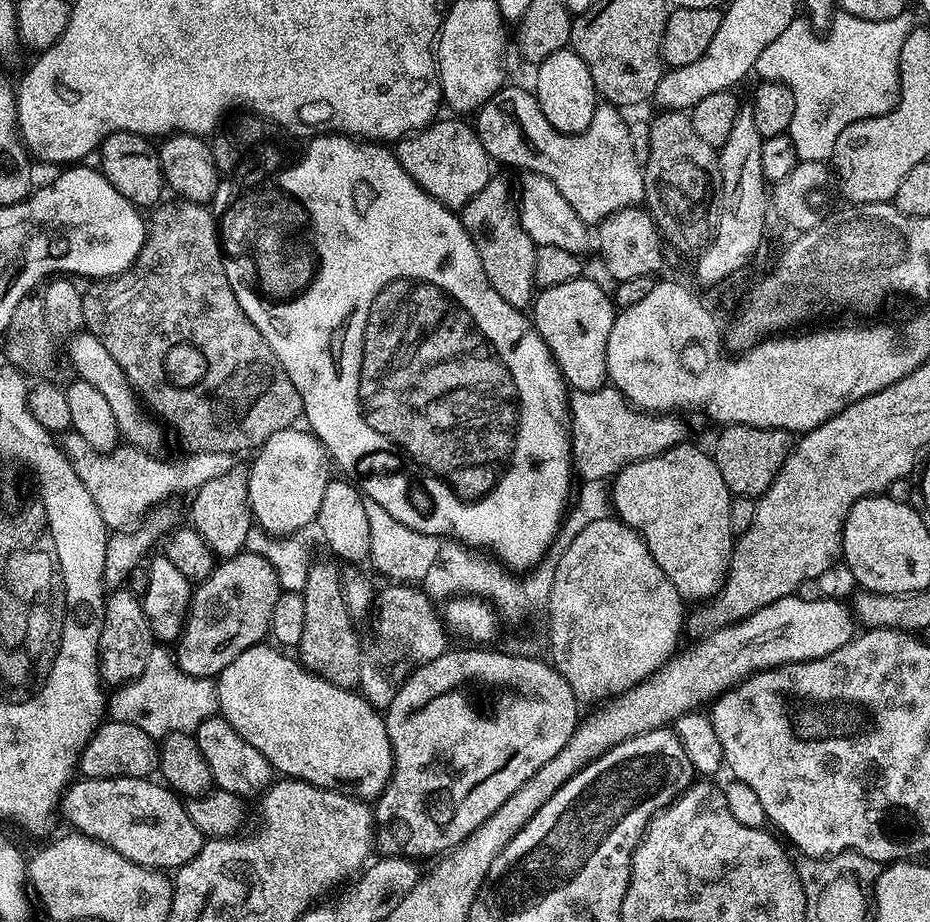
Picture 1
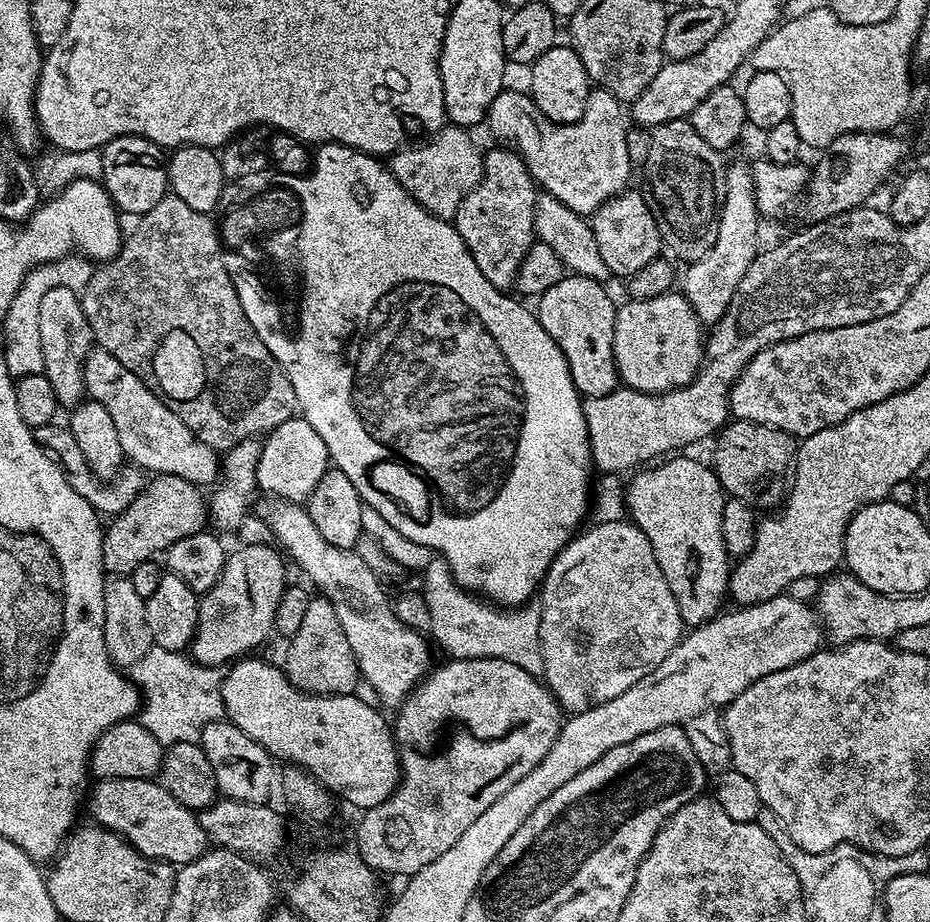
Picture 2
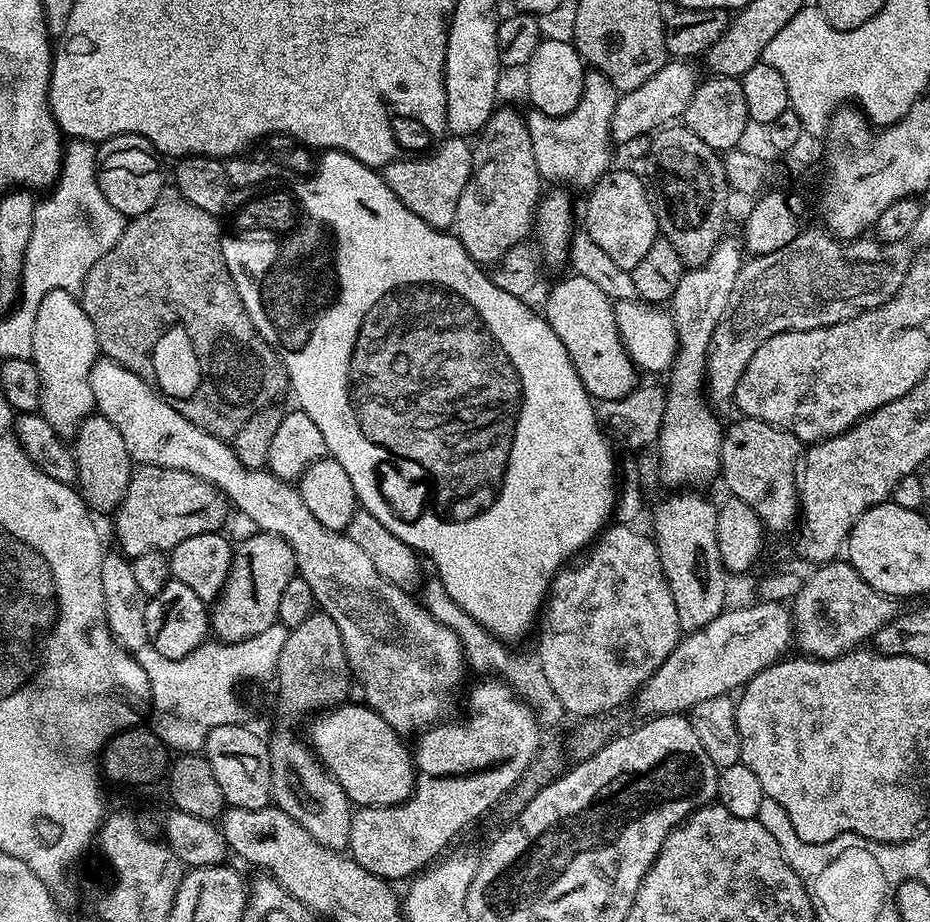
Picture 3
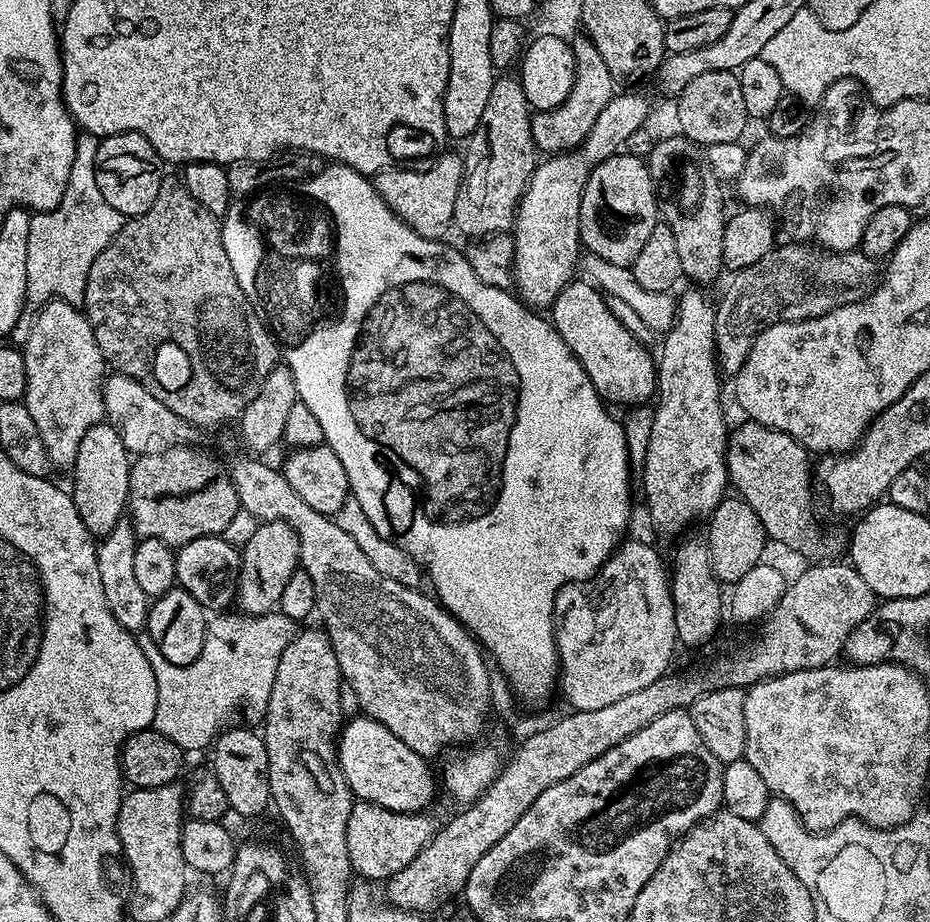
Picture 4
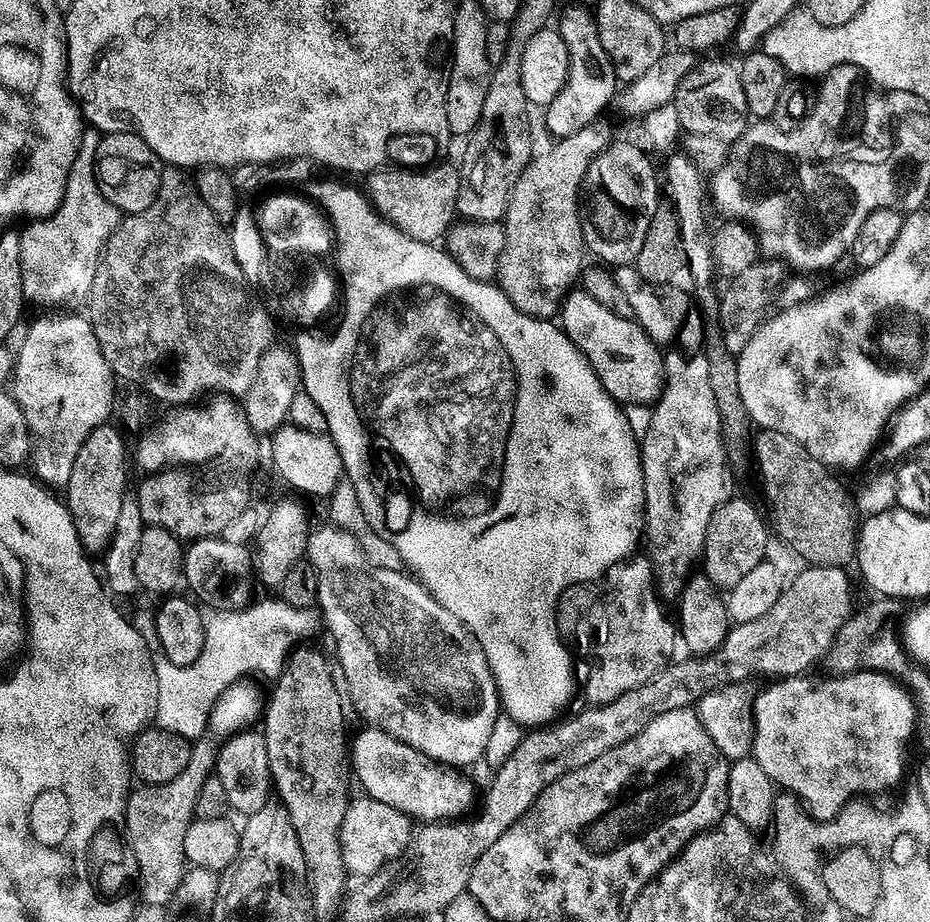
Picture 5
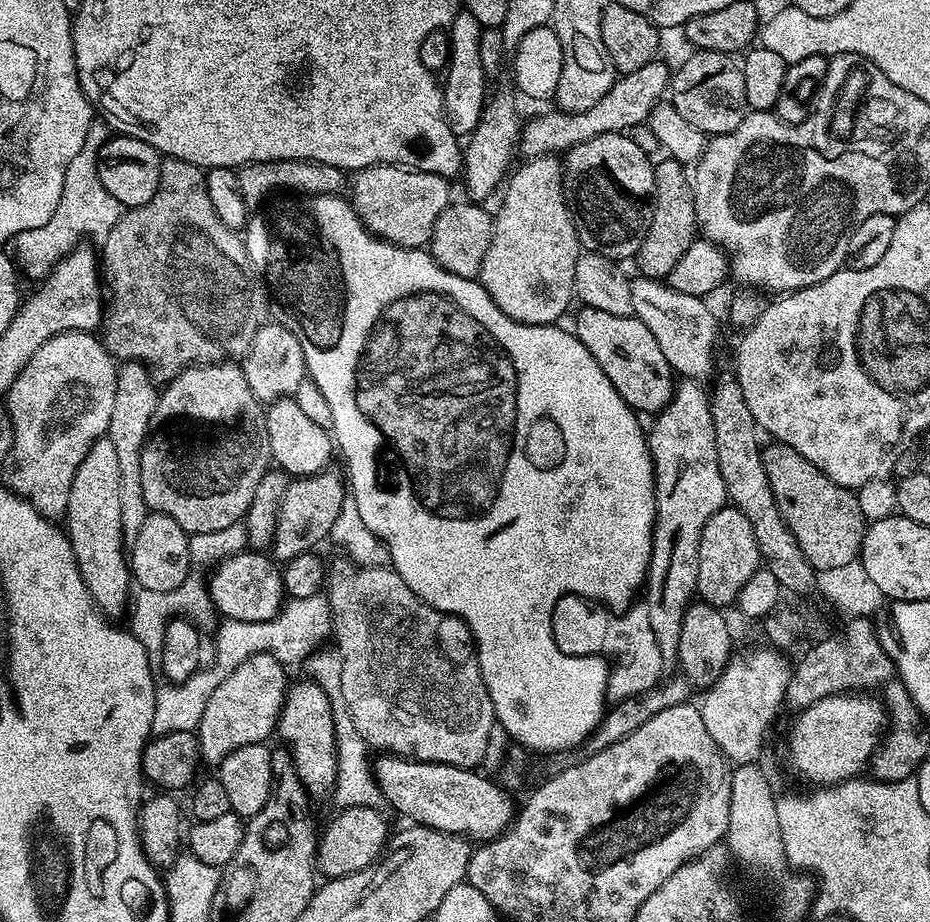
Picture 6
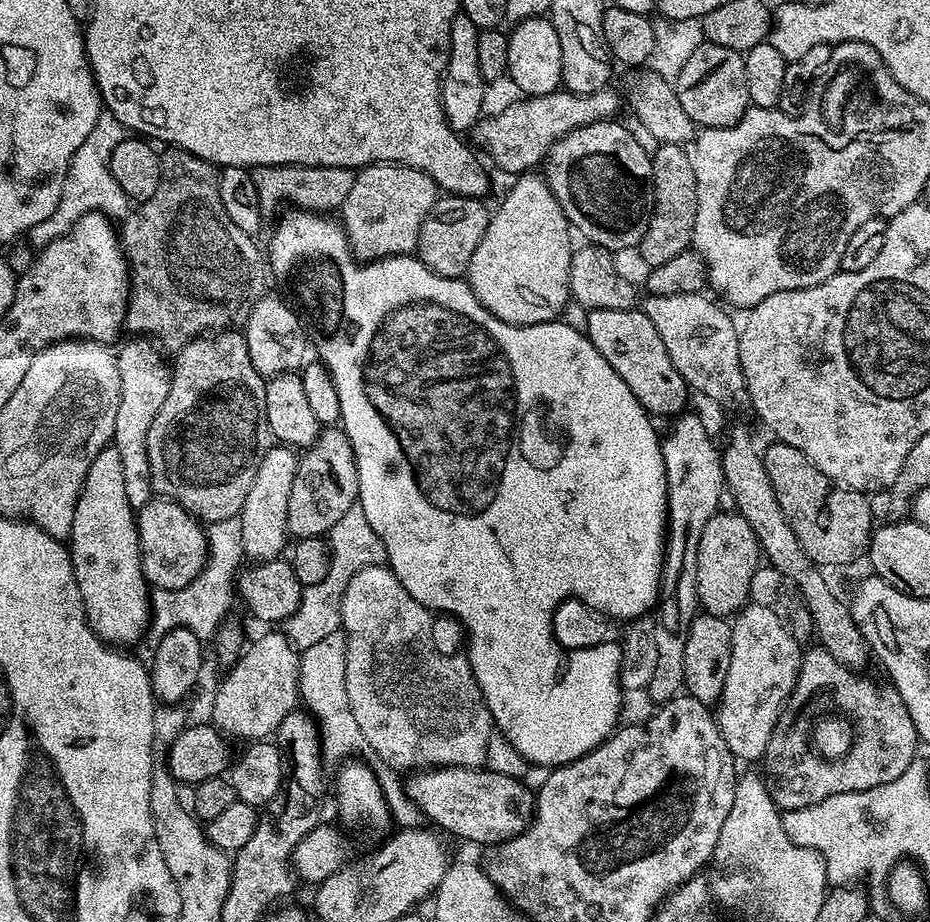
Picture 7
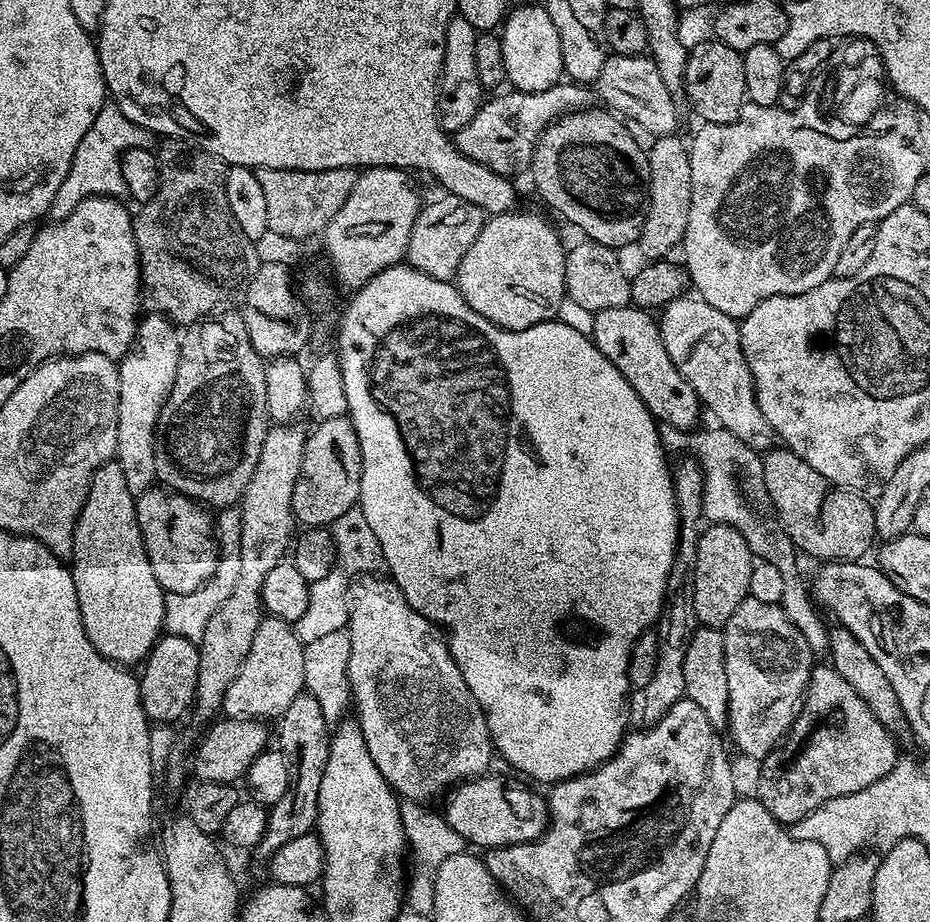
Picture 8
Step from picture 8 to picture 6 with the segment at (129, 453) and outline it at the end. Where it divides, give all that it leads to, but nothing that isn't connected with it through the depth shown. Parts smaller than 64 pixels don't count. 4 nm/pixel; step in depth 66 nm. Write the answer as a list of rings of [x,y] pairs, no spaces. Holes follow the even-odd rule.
[[[137,360],[121,363],[116,370],[116,389],[114,390],[114,411],[110,414],[110,426],[106,438],[114,446],[118,457],[120,485],[118,495],[122,509],[122,534],[125,545],[130,546],[138,538],[146,518],[150,515],[146,498],[142,498],[142,450],[148,440],[150,418],[156,409],[158,385],[152,379],[152,373]]]

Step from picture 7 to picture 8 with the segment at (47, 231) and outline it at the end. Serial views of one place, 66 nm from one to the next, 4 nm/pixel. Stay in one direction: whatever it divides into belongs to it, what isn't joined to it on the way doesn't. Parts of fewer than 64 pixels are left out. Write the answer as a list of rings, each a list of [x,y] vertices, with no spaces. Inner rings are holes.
[[[105,103],[98,118],[90,122],[90,130],[82,134],[82,142],[78,142],[78,150],[74,150],[74,162],[58,194],[54,194],[54,202],[48,207],[47,215],[53,221],[66,218],[66,214],[70,214],[74,206],[78,206],[78,202],[88,196],[127,197],[126,182],[122,178],[122,157],[132,148],[152,148],[153,144],[153,133],[130,122],[130,118],[126,118],[126,114],[122,114],[122,110],[117,108],[115,103]]]

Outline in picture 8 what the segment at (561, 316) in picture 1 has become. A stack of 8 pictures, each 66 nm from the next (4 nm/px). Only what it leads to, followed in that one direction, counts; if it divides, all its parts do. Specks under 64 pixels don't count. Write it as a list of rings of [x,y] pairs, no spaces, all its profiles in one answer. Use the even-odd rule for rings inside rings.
[[[635,306],[611,308],[595,313],[593,332],[590,337],[593,344],[602,350],[614,366],[618,366],[618,374],[634,386],[638,398],[660,424],[669,424],[679,428],[695,429],[700,420],[702,405],[694,386],[678,374],[678,366],[670,362],[670,354],[666,354],[666,346],[660,337],[660,326],[657,317],[651,311]]]

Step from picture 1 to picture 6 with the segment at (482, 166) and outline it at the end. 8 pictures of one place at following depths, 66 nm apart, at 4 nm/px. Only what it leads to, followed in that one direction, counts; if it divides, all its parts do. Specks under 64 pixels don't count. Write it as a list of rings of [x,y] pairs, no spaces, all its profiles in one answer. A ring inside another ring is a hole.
[[[375,164],[369,168],[359,169],[355,176],[356,181],[353,184],[351,181],[350,184],[352,209],[373,236],[388,240],[399,248],[424,248],[431,241],[438,216],[442,214],[442,210],[446,210],[446,206],[453,199],[452,192],[448,189],[449,177],[439,176],[433,172],[419,172],[416,168],[406,168],[398,164]]]

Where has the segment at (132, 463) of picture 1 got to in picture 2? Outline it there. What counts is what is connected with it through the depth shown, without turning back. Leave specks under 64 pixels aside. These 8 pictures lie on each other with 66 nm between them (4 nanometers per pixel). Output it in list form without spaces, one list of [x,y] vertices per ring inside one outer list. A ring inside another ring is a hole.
[[[53,422],[37,428],[34,435],[36,441],[44,447],[44,451],[58,461],[60,468],[66,474],[66,482],[70,482],[70,486],[74,486],[74,490],[78,490],[78,494],[82,494],[82,498],[86,498],[86,502],[90,502],[90,506],[98,514],[111,518],[126,510],[126,506],[130,506],[130,502],[134,502],[134,498],[144,488],[145,473],[135,466],[125,466],[111,480],[107,482],[100,480],[90,470],[86,458],[82,455],[82,449],[78,447],[78,442],[74,442],[71,430],[67,426],[60,425],[59,428],[58,424]]]

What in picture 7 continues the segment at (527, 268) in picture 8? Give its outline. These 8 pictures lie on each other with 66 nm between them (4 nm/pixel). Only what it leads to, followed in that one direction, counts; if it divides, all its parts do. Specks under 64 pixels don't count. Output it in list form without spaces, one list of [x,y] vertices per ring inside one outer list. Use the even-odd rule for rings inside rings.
[[[524,174],[513,180],[516,181],[508,197],[501,202],[500,209],[488,217],[488,229],[470,258],[466,279],[478,302],[482,302],[494,318],[507,324],[546,324],[555,321],[570,303],[568,287],[574,251],[573,233],[562,206],[558,206],[558,198],[554,198],[543,175]]]

